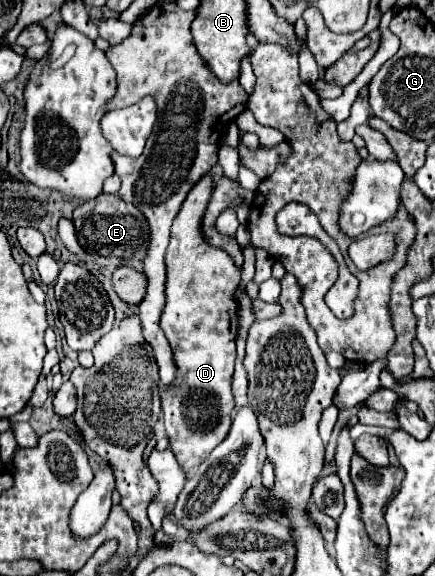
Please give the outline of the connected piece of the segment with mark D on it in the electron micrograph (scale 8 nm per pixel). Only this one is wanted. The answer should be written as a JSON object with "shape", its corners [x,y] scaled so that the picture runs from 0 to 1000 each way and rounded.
{"shape":[[[471,304],[448,318],[398,384],[379,443],[384,523],[366,561],[407,637],[402,661],[370,675],[370,710],[393,783],[430,828],[522,759],[540,710],[531,651],[540,634],[545,523],[536,505],[554,470],[513,432],[485,429],[462,408],[462,377],[485,339],[485,314],[485,304]]]}

